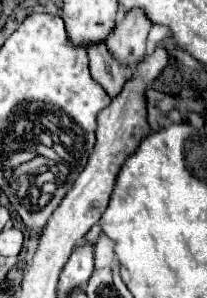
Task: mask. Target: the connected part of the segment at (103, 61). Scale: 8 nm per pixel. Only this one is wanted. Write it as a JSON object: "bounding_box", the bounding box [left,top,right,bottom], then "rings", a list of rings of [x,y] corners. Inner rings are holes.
{"bounding_box":[88,45,135,99],"rings":[[[104,45],[96,49],[88,49],[90,59],[90,75],[92,79],[114,99],[122,90],[126,81],[133,76],[135,68],[122,69],[122,65],[114,65],[114,59],[108,55]]]}

